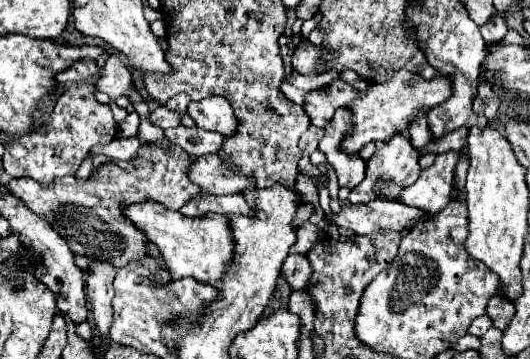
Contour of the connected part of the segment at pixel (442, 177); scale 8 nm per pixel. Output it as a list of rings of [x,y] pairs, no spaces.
[[[454,151],[436,155],[434,165],[424,169],[422,177],[418,177],[414,185],[402,189],[398,201],[422,209],[426,217],[440,213],[450,203],[452,197],[456,163],[458,163],[458,153]]]

